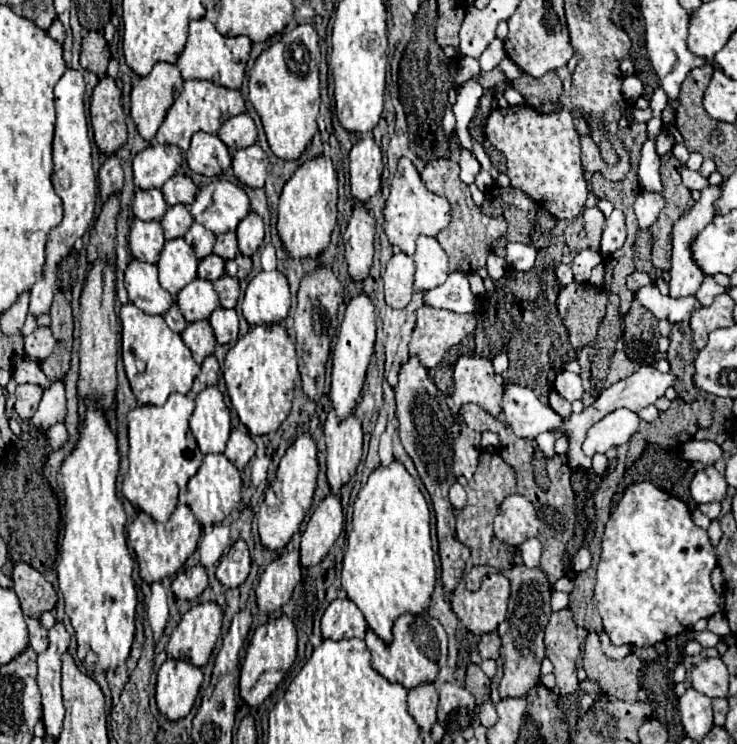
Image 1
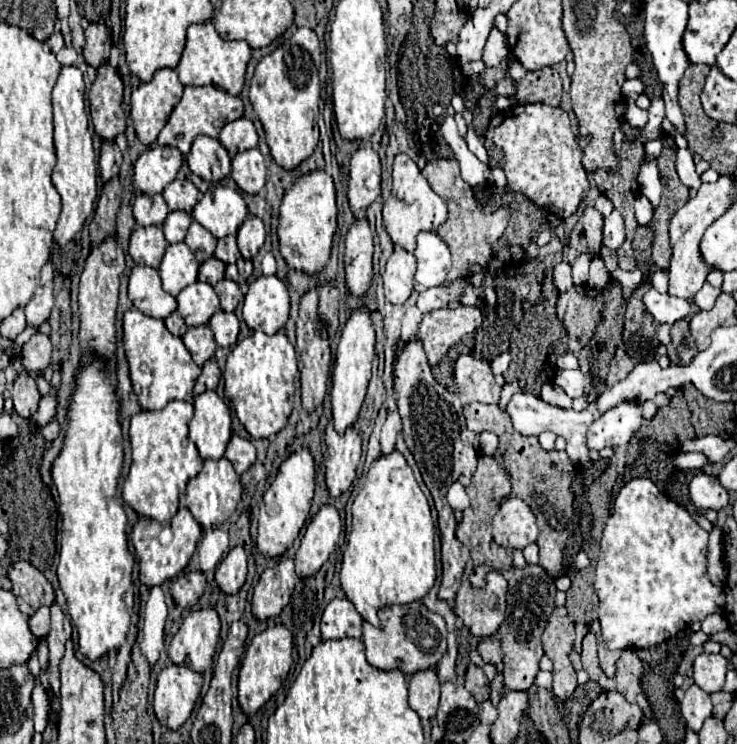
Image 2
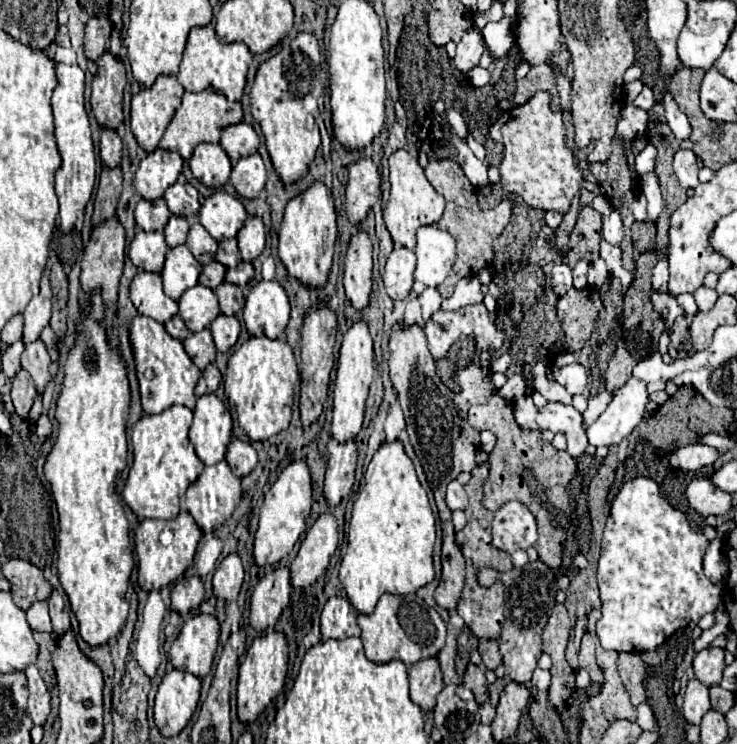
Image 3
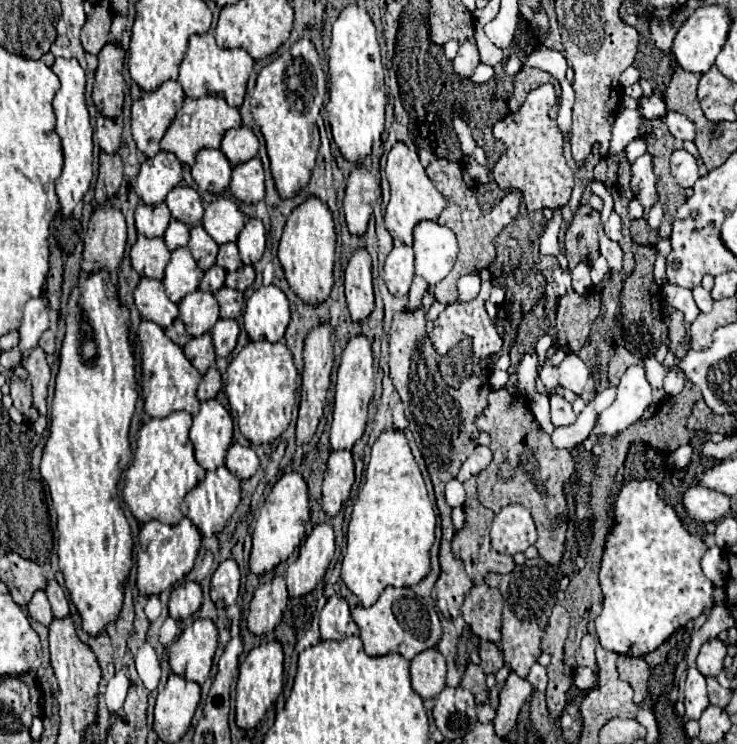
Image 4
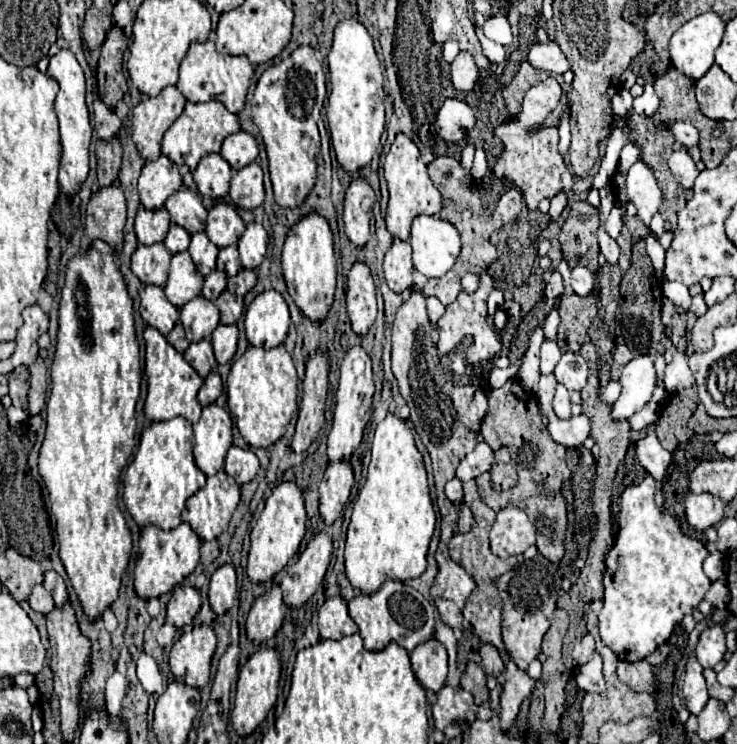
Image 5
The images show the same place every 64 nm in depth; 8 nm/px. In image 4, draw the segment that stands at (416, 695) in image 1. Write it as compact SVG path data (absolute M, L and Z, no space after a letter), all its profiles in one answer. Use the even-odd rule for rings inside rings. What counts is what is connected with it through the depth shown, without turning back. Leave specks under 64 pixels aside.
M430 648L422 654L418 654L410 664L410 680L412 680L414 692L422 700L436 698L442 692L442 688L446 686L444 656L436 648Z

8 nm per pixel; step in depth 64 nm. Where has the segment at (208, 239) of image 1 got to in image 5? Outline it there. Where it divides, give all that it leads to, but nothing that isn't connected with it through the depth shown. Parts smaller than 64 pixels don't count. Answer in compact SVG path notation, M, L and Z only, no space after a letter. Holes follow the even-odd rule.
M194 232L190 238L190 246L188 252L198 268L198 272L202 276L210 274L216 268L216 256L218 256L218 248L216 244L212 244L206 236L206 232Z

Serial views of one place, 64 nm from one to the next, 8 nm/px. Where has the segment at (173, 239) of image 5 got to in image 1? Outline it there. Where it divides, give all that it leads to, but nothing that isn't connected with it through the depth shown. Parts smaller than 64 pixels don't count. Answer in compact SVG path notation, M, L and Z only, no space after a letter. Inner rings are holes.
M174 204L166 210L166 214L162 216L162 228L164 228L164 236L166 240L184 236L186 230L192 226L192 216L188 212L188 208L184 204Z

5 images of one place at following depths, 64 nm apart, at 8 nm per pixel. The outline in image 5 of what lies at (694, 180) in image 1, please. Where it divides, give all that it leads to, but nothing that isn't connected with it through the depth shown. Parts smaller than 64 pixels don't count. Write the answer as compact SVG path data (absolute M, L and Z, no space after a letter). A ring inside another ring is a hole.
M678 150L668 158L668 166L670 172L674 174L674 178L684 186L684 188L692 188L696 176L700 174L696 168L696 162L692 160L692 156L688 156L686 150Z

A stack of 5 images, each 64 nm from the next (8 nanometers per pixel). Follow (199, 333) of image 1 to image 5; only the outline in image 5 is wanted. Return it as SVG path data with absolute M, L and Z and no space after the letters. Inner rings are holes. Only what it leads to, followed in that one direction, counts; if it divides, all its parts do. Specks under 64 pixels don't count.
M208 338L200 340L200 342L192 342L186 352L184 352L186 362L202 376L206 378L210 370L216 370L216 358L212 352L212 344Z

